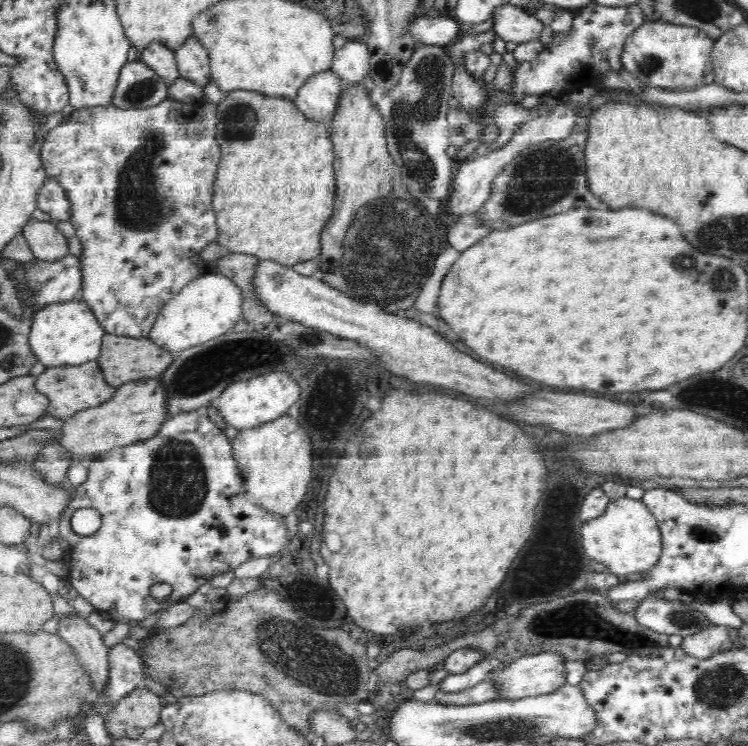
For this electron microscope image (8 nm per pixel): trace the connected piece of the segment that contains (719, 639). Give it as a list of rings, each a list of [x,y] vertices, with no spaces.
[[[710,625],[683,637],[680,648],[698,659],[710,658],[732,649],[732,638],[724,625]]]

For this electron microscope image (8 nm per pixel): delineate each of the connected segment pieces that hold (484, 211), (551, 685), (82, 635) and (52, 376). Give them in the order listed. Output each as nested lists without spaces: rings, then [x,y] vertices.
[[[573,129],[570,136],[534,144],[500,170],[488,200],[478,210],[478,221],[490,230],[506,230],[536,218],[552,216],[574,208],[604,210],[602,200],[589,189],[585,167],[588,133]]]
[[[545,652],[536,656],[518,658],[511,666],[488,676],[498,689],[498,699],[519,699],[534,695],[548,694],[566,684],[565,659],[558,652]]]
[[[75,610],[72,616],[58,620],[57,633],[76,650],[84,673],[90,677],[93,695],[101,694],[109,681],[109,648],[104,645],[104,635]]]
[[[96,360],[78,364],[78,366],[52,366],[44,369],[43,373],[37,376],[35,386],[38,391],[49,398],[49,408],[45,410],[45,414],[63,421],[78,411],[110,400],[116,392],[116,388],[105,382]]]

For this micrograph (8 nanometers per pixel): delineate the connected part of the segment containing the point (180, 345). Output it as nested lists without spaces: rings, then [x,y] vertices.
[[[218,273],[199,275],[170,298],[149,332],[149,339],[174,355],[228,334],[243,317],[242,289],[231,278]]]

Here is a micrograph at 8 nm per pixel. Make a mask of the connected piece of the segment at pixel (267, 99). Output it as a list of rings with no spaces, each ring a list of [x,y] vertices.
[[[233,90],[225,94],[225,100],[218,105],[217,137],[221,138],[221,161],[212,202],[217,214],[216,242],[228,253],[252,254],[282,263],[282,266],[318,260],[321,232],[333,213],[337,191],[330,125],[310,122],[289,99],[254,90]]]

